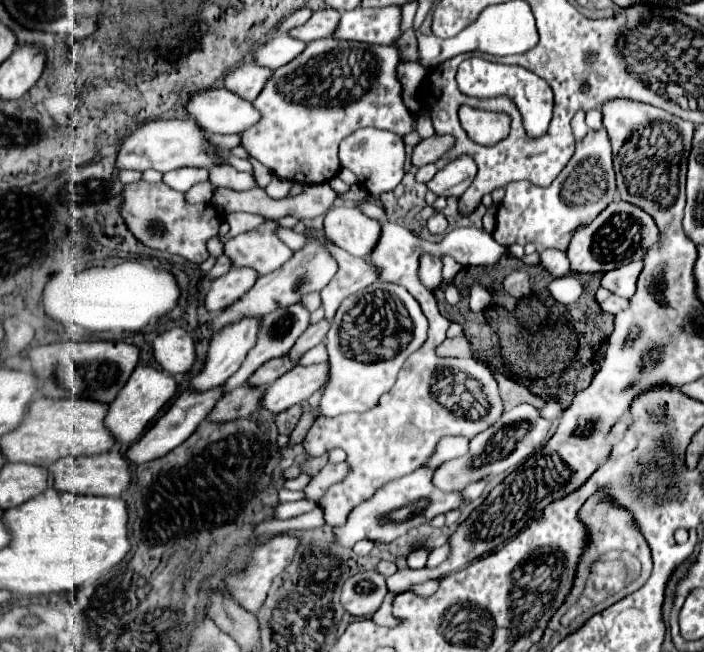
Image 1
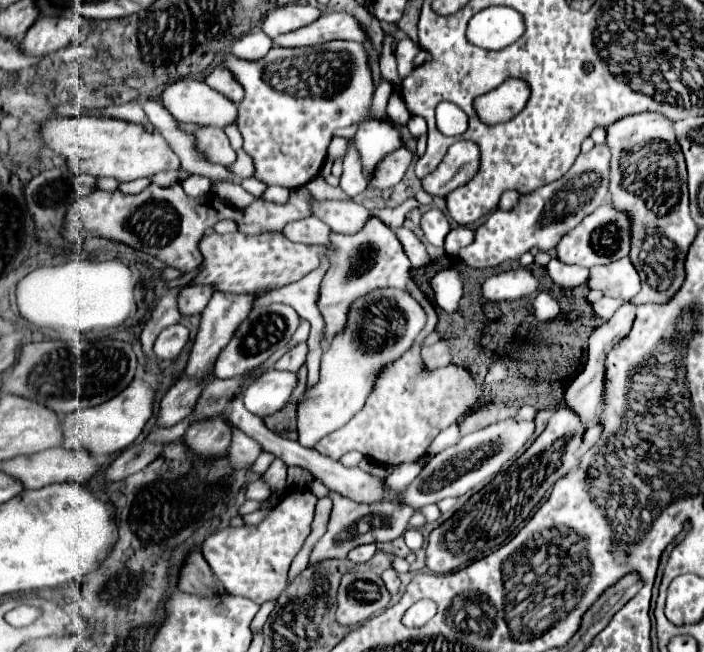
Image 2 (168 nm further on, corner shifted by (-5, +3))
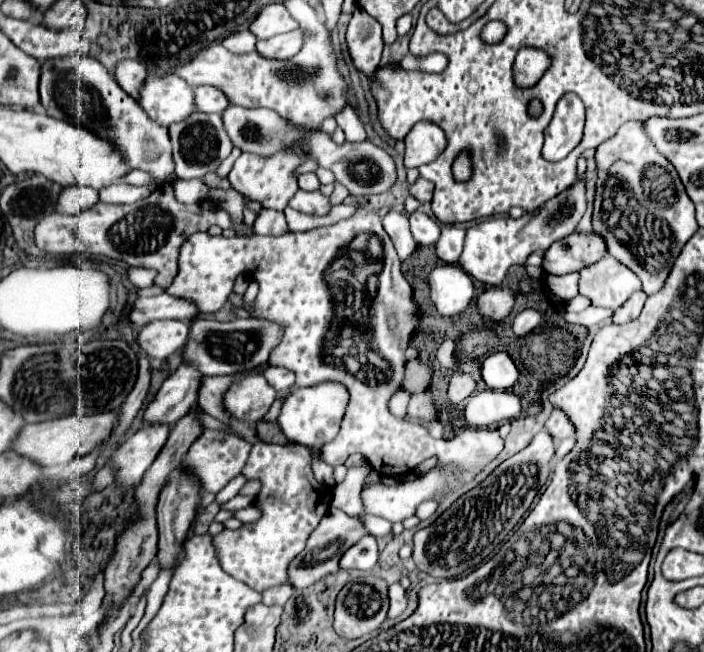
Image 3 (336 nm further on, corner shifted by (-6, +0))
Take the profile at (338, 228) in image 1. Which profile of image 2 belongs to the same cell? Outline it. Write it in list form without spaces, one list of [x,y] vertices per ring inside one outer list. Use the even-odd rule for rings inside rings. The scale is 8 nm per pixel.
[[[310,199],[310,211],[314,217],[324,221],[334,233],[358,233],[364,227],[368,209],[354,201],[318,201]]]

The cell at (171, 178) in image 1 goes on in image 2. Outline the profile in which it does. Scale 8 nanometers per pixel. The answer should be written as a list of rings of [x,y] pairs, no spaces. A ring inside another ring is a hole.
[[[178,169],[178,171],[164,171],[164,173],[156,173],[156,175],[152,175],[152,177],[150,177],[150,181],[152,181],[152,183],[156,183],[156,185],[160,185],[160,187],[168,187],[168,185],[174,185],[174,183],[178,183],[178,181],[186,179],[186,177],[188,177],[188,173],[186,173],[186,171],[182,171],[182,169]]]

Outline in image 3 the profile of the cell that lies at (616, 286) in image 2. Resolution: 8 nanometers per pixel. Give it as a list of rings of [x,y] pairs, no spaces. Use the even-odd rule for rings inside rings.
[[[607,256],[583,268],[579,294],[587,296],[595,306],[619,308],[633,292],[641,290],[641,280],[619,260]]]

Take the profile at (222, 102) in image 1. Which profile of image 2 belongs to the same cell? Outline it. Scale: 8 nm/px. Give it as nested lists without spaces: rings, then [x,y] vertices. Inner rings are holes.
[[[174,81],[166,85],[160,101],[178,123],[226,127],[236,121],[236,105],[224,95],[218,95],[218,91],[206,87],[204,81]]]

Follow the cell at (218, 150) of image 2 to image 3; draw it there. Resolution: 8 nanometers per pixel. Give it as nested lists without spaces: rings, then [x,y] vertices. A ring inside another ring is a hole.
[[[195,112],[187,120],[169,126],[169,136],[173,142],[173,160],[175,160],[175,174],[177,178],[203,178],[207,172],[215,172],[219,164],[231,154],[233,146],[223,128],[219,114],[205,114]]]

